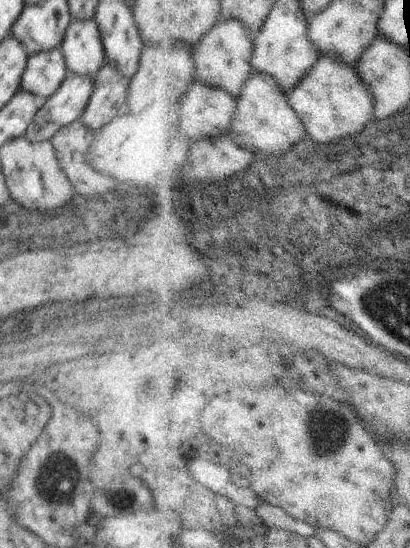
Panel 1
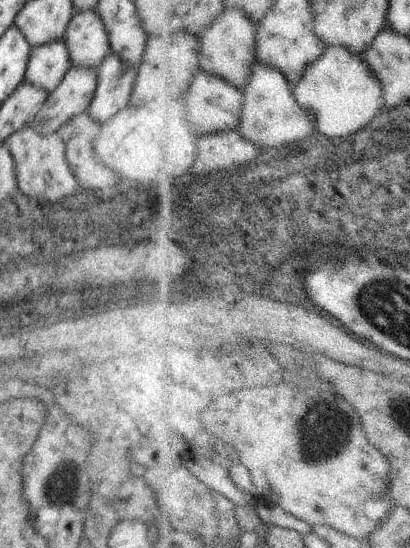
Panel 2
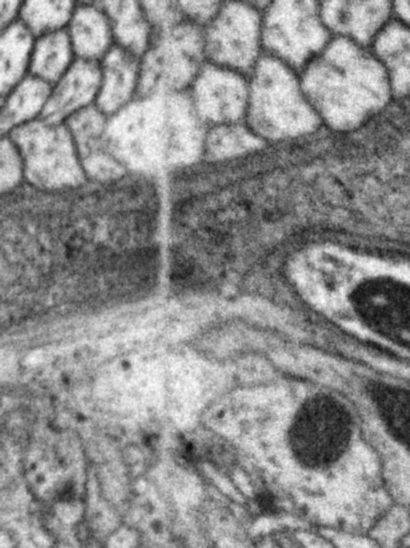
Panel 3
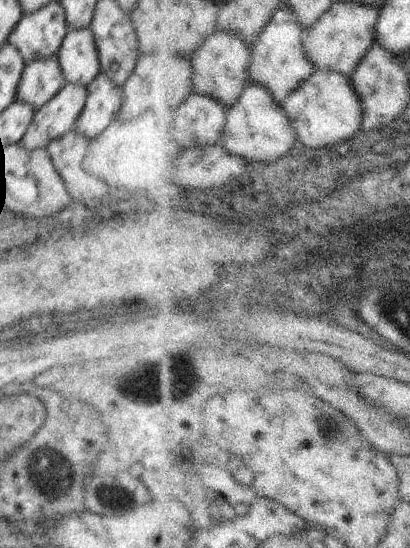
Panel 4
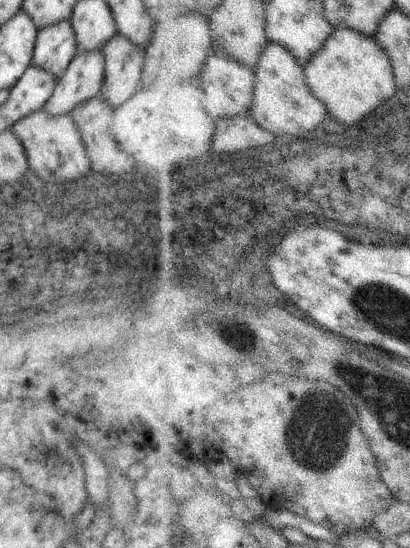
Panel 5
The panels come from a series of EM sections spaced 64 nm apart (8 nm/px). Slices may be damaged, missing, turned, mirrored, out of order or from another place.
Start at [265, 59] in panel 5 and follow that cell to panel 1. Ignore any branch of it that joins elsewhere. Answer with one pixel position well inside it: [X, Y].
[265, 123]

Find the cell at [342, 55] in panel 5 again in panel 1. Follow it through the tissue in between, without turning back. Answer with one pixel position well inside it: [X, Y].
[335, 103]

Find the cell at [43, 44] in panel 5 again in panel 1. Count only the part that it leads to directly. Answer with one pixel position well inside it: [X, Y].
[45, 73]

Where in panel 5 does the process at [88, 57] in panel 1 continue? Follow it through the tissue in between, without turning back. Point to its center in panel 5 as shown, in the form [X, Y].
[92, 20]

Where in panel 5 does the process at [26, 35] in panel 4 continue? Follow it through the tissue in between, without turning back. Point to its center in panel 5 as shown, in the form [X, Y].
[52, 2]

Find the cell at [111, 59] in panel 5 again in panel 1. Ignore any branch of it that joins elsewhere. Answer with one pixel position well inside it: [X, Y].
[108, 100]

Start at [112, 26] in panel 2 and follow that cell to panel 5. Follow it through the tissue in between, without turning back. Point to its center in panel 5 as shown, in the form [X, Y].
[133, 21]

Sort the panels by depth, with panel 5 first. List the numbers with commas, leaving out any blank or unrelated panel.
5, 3, 2, 1, 4

